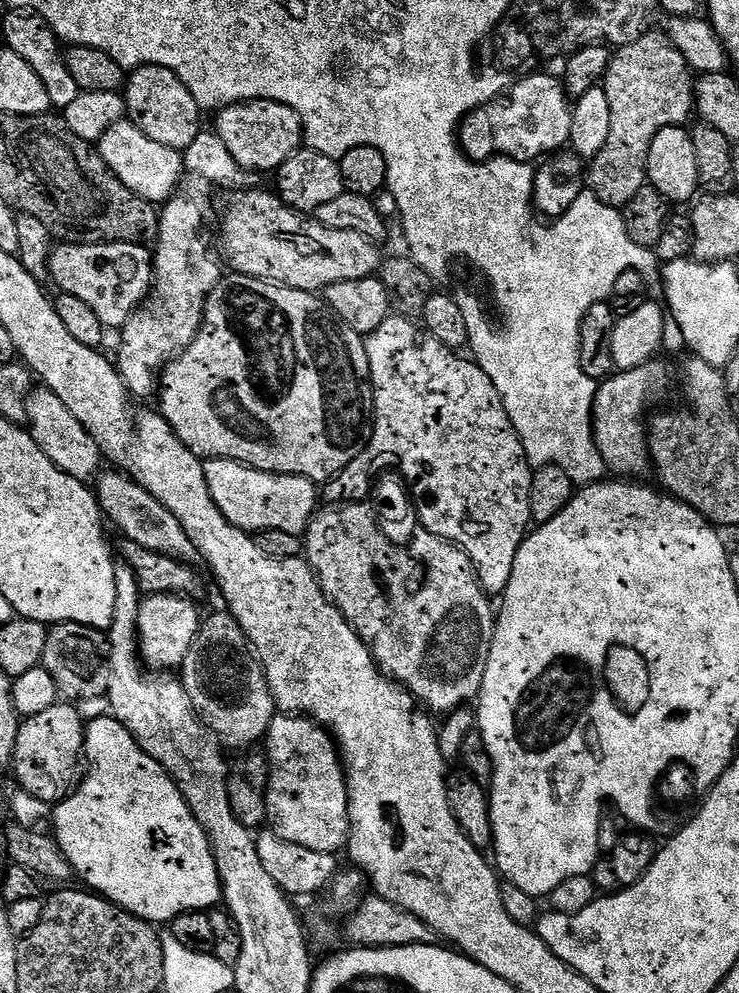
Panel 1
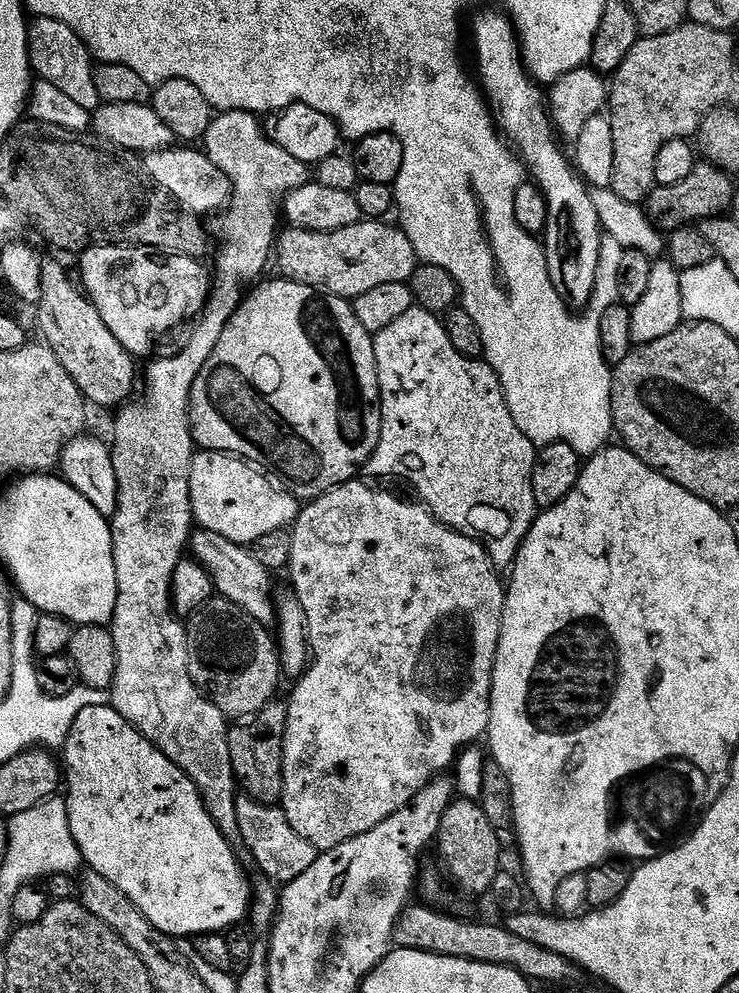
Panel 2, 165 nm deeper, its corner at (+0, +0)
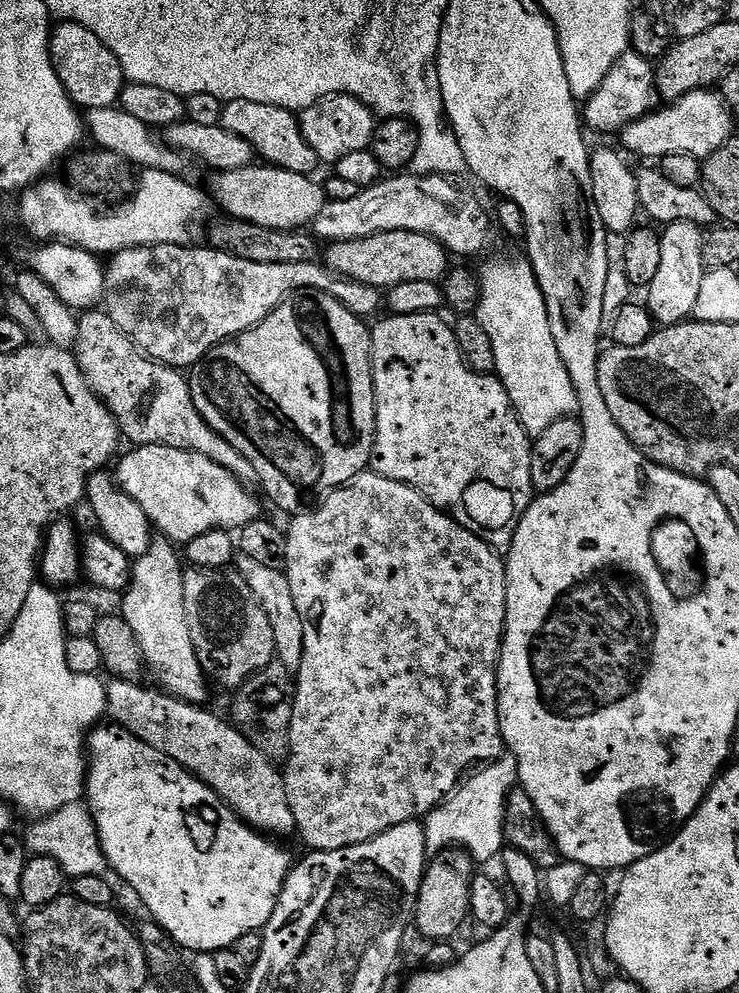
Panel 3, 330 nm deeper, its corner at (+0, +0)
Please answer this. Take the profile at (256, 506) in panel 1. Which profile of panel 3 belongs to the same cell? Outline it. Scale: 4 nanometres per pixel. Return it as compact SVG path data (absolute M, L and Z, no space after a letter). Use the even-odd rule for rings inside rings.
M136 446L131 451L129 456L119 457L114 479L126 495L146 510L153 529L163 539L186 546L198 534L215 528L239 530L261 519L260 504L248 493L251 491L230 470L218 466L218 462L170 446Z

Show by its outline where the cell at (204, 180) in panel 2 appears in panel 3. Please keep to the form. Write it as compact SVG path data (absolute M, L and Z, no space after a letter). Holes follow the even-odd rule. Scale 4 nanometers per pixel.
M264 162L244 169L230 170L213 175L210 196L220 203L225 217L245 220L254 226L266 226L270 230L294 232L304 230L318 218L326 203L325 191L315 184L311 175L292 173L290 170L271 167Z

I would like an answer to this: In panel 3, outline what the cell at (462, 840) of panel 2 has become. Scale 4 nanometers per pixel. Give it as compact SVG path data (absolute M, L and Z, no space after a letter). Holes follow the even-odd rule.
M459 846L447 848L429 861L428 867L424 870L414 913L414 928L417 928L428 942L451 941L451 936L464 923L469 923L472 911L472 878L477 872L478 868L472 857Z

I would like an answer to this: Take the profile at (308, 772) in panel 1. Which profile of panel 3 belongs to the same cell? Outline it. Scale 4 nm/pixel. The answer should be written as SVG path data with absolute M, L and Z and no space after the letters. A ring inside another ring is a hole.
M371 470L357 476L352 483L327 493L323 500L324 505L321 508L308 513L305 511L293 519L297 520L292 525L287 525L288 541L284 567L290 582L290 594L294 594L298 614L302 614L306 646L303 664L300 671L295 673L296 697L294 718L290 722L290 750L282 771L286 782L286 798L290 802L290 810L294 810L296 832L314 852L358 846L394 826L402 826L402 822L427 818L456 791L473 766L483 766L493 760L499 760L506 752L496 685L500 643L504 640L508 585L508 569L501 553L482 542L482 538L478 538L470 530L466 530L447 512L434 507L422 493L411 488L409 484L382 478Z

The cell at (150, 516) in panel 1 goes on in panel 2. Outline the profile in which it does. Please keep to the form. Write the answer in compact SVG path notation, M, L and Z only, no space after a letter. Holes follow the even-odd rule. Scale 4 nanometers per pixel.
M203 530L193 531L190 537L191 555L210 574L212 587L223 599L234 602L250 618L254 618L265 626L276 624L277 601L272 600L272 580L273 573L266 570L266 566L261 566L258 558L243 544L230 542L230 538L222 538L222 534L214 534Z

